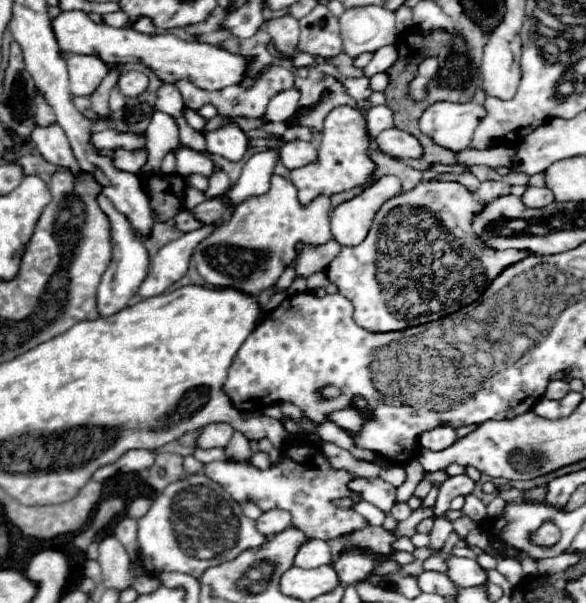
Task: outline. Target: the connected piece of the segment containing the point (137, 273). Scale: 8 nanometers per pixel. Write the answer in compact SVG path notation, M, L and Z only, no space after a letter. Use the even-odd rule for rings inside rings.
M99 196L99 204L101 204L103 212L107 212L107 216L111 216L111 228L115 228L111 268L107 268L107 272L103 274L103 280L101 280L101 286L99 286L99 296L97 296L101 316L111 316L111 314L123 310L127 306L129 298L137 294L141 282L147 276L149 256L147 256L143 242L135 240L135 236L131 236L131 232L127 232L127 220L123 220L123 216L119 216L119 212L115 212L115 208L111 208L111 202L105 196Z

